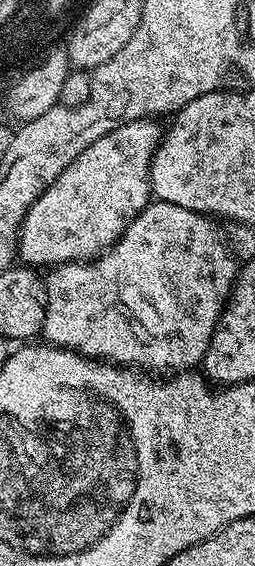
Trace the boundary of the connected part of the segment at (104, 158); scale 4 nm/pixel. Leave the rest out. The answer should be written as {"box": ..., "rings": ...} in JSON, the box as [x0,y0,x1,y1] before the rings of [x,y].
{"box":[17,118,163,266],"rings":[[[146,118],[127,122],[111,134],[103,134],[99,142],[91,142],[47,190],[31,206],[31,210],[21,223],[21,237],[17,239],[17,254],[20,263],[25,266],[56,266],[70,262],[92,260],[106,252],[127,230],[134,218],[151,203],[149,171],[155,150],[161,144],[163,128],[156,119]]]}

